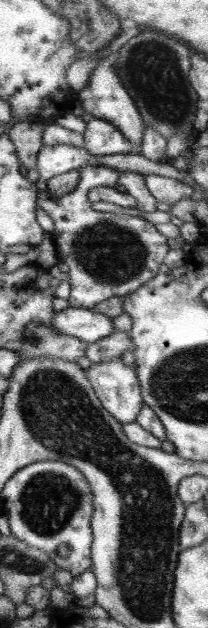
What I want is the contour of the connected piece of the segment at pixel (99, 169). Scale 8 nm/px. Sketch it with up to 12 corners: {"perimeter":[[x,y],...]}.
{"perimeter":[[79,167],[64,196],[36,192],[68,269],[68,307],[123,298],[163,269],[167,239],[89,193],[117,170]]}

